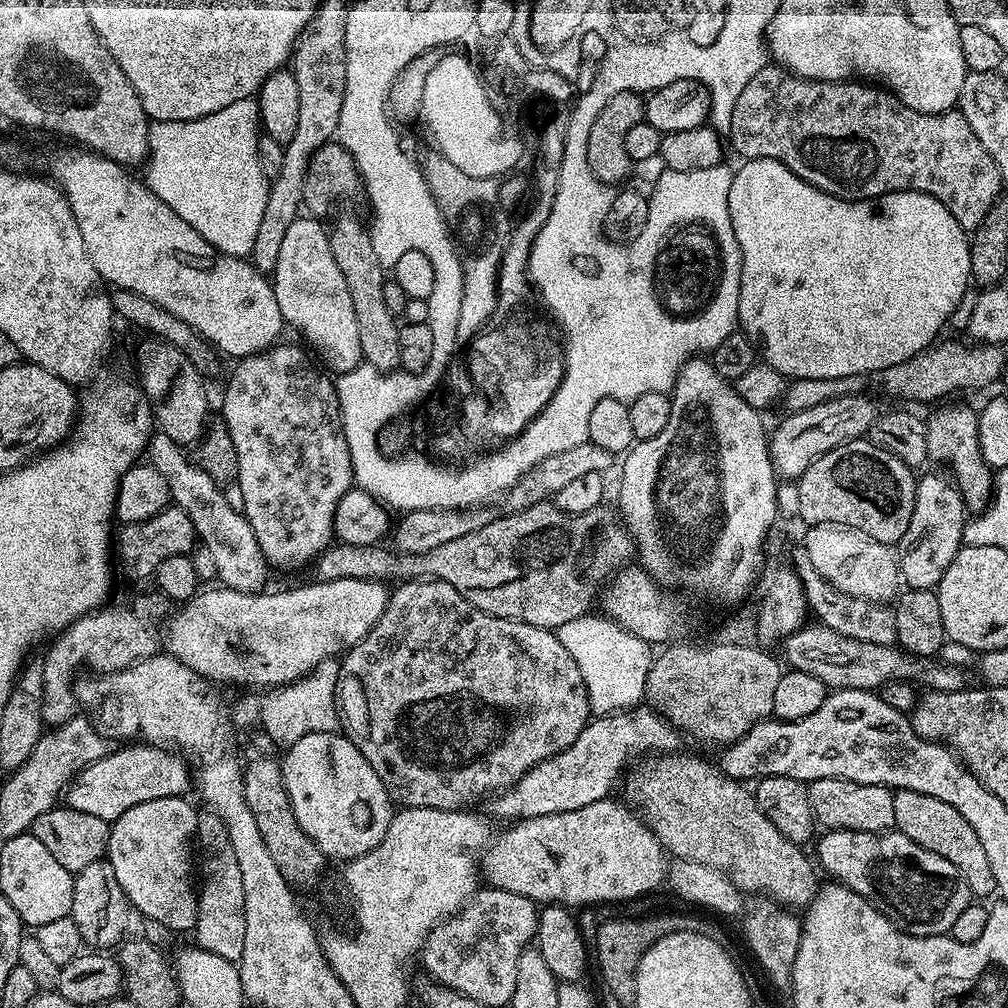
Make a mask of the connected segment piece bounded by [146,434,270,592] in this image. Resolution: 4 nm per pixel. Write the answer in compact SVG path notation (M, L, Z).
M163 434L153 435L146 449L147 463L153 464L166 478L166 486L170 486L171 503L181 508L194 522L199 543L207 547L210 558L214 558L216 580L223 587L233 588L239 592L263 592L270 573L270 565L262 554L262 546L258 546L258 538L254 538L254 530L250 530L250 522L243 512L234 510L230 502L226 502L224 488L202 470L195 459L188 456L183 447L175 444Z

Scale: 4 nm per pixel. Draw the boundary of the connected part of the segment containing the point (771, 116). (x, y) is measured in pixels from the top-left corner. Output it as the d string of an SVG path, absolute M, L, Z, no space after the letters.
M766 66L762 70L758 70L758 74L754 74L754 78L750 78L750 82L746 82L742 94L738 94L738 98L734 102L734 115L729 120L730 126L726 130L726 140L731 151L733 148L740 158L744 160L770 158L782 162L782 166L786 166L794 174L798 174L798 178L810 182L810 186L814 186L834 198L875 201L876 197L885 196L891 192L930 194L936 196L938 202L942 202L942 206L946 206L946 210L950 210L950 214L954 214L954 218L958 218L958 222L965 230L975 230L982 222L982 218L986 218L986 214L990 214L990 206L994 206L994 202L1002 195L1002 188L1000 188L1002 181L998 174L998 166L994 166L994 158L990 158L990 154L986 154L982 142L978 142L978 134L974 134L974 130L970 130L970 122L966 122L963 112L953 110L938 114L922 114L918 110L910 110L910 106L903 104L891 92L868 82L801 80L800 77L791 75L787 68Z

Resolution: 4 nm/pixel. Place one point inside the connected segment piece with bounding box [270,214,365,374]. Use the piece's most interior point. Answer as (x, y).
(313, 296)

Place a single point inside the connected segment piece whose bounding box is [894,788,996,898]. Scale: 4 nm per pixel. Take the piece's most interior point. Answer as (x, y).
(936, 826)

